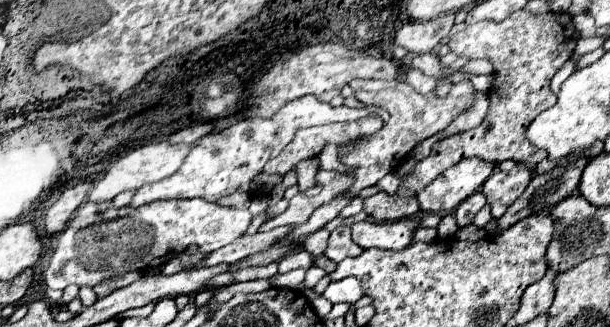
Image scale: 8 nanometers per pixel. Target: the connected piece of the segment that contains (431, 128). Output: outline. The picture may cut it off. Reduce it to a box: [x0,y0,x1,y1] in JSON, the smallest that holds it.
[341,82,473,194]

